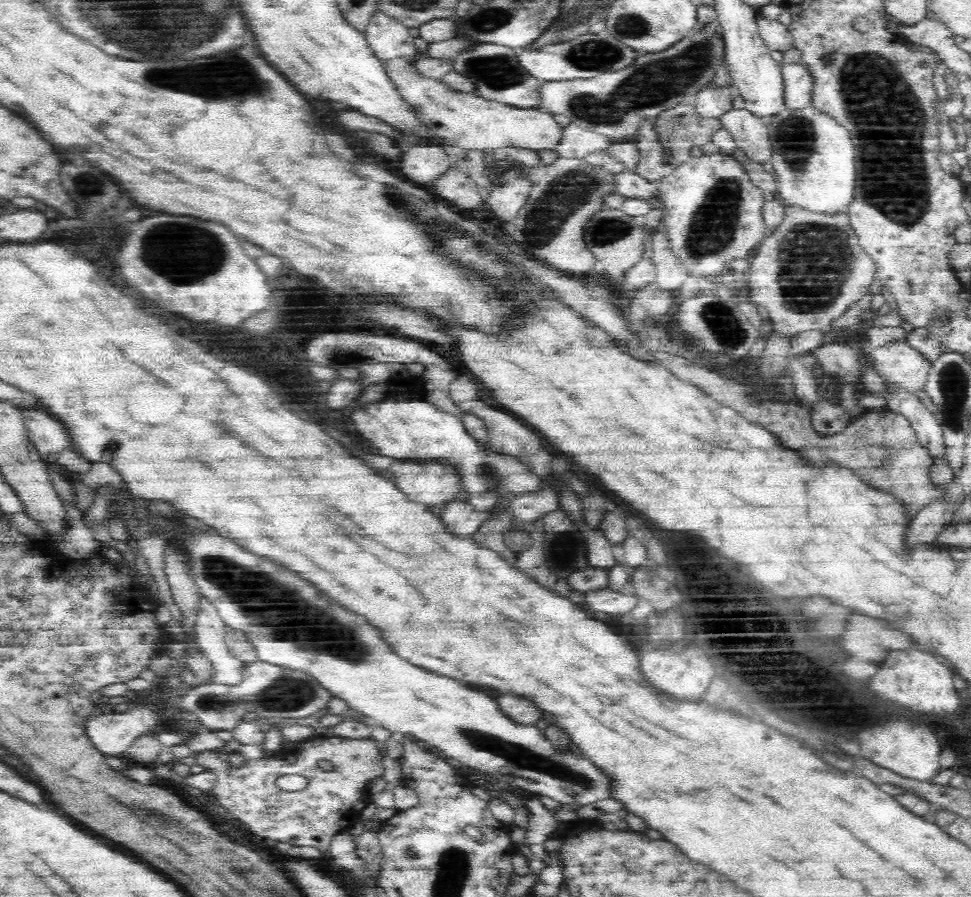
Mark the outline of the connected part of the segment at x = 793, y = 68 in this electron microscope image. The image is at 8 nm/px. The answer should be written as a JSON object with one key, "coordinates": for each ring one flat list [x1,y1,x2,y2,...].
{"coordinates":[[788,62,782,64,784,73,785,106,800,108,812,101,814,75,812,67,806,63]]}

